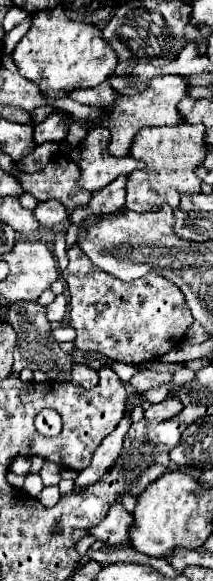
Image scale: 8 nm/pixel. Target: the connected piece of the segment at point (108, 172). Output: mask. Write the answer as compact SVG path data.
M94 127L82 141L82 161L80 161L80 179L78 183L88 189L102 189L120 175L130 175L136 169L142 169L140 161L134 157L112 157L108 151L110 129Z

